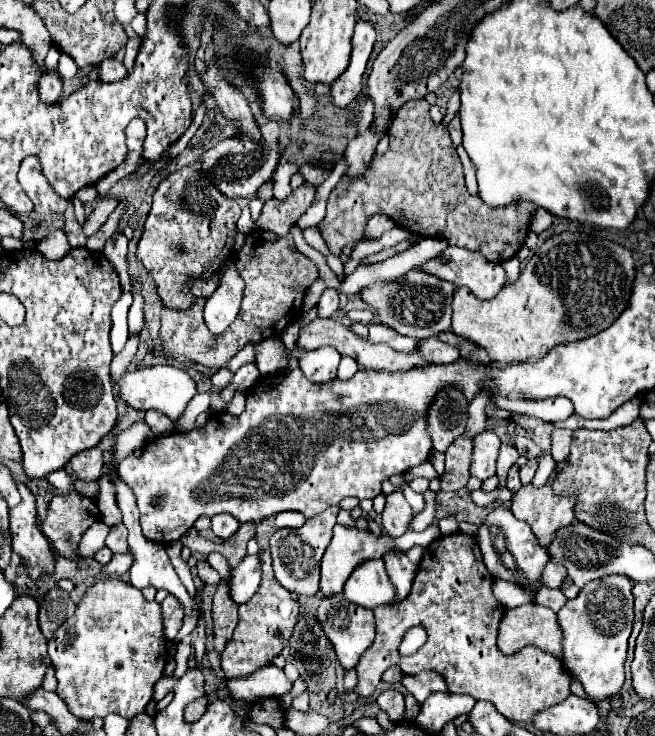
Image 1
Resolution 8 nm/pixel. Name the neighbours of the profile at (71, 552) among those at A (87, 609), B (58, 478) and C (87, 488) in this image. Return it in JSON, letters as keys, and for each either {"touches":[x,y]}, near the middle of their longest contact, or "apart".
{"A":"apart","B":{"touches":[65,492]},"C":{"touches":[82,493]}}

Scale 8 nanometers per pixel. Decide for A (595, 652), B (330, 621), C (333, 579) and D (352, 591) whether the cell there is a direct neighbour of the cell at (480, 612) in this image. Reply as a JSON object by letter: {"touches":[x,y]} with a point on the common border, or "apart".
{"A":{"touches":[565,669]},"B":{"touches":[372,642]},"C":{"touches":[432,541]},"D":{"touches":[383,604]}}

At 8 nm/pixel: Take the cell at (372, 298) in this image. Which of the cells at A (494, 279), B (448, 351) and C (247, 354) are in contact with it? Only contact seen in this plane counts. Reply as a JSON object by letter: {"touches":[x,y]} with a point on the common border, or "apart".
{"A":{"touches":[436,276]},"B":{"touches":[427,337]},"C":"apart"}

